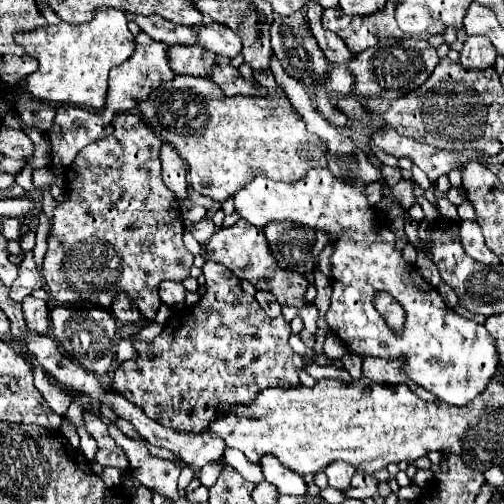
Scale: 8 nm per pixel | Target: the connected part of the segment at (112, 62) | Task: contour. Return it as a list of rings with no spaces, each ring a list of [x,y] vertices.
[[[114,7],[100,9],[96,17],[82,25],[58,23],[38,27],[36,31],[16,31],[14,39],[26,49],[26,55],[36,57],[40,67],[26,79],[26,89],[40,101],[70,103],[90,109],[102,109],[108,91],[108,73],[112,67],[124,63],[136,43],[128,29],[124,11]]]

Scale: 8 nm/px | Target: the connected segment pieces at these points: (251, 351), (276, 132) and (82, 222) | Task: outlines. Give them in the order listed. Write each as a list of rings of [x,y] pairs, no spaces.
[[[206,261],[202,271],[206,277],[206,291],[202,293],[200,301],[192,307],[174,311],[174,315],[166,321],[164,331],[152,343],[138,343],[138,357],[120,363],[114,371],[114,389],[130,403],[144,409],[150,419],[180,433],[200,433],[214,420],[214,413],[222,403],[240,405],[246,399],[246,389],[260,393],[266,387],[296,387],[300,383],[298,369],[305,370],[316,380],[338,379],[342,383],[352,381],[346,369],[340,371],[332,365],[322,367],[316,363],[306,364],[300,355],[296,355],[288,345],[290,325],[284,321],[284,317],[270,319],[264,315],[264,309],[256,303],[256,299],[242,289],[242,283],[236,279],[234,271],[226,269],[222,263],[212,261]]]
[[[176,75],[170,83],[162,83],[162,87],[158,87],[148,97],[148,101],[140,103],[134,111],[138,111],[146,121],[150,121],[150,127],[160,133],[160,139],[172,143],[184,157],[190,167],[190,187],[218,203],[226,201],[254,177],[270,177],[274,181],[292,183],[296,179],[302,179],[314,167],[326,167],[326,149],[320,143],[312,141],[318,137],[306,131],[304,121],[296,115],[296,111],[284,97],[226,97],[216,83],[204,77]]]
[[[120,113],[114,117],[114,133],[84,147],[66,169],[68,193],[66,201],[54,209],[54,233],[48,239],[42,265],[50,297],[56,303],[84,303],[88,307],[108,309],[116,291],[124,291],[136,303],[142,319],[152,321],[160,307],[160,281],[184,281],[190,275],[194,255],[182,243],[184,223],[180,203],[160,177],[160,145],[158,135],[142,125],[138,115]]]

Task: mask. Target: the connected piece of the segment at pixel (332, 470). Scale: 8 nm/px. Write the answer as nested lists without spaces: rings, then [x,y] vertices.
[[[336,461],[336,463],[332,463],[330,467],[326,467],[324,473],[326,473],[326,477],[328,477],[328,485],[330,485],[330,487],[340,489],[340,491],[346,491],[352,475],[356,473],[356,469],[350,467],[348,463]]]

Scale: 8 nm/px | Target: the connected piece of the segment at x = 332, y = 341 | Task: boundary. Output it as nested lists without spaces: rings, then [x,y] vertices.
[[[328,333],[328,335],[326,335],[326,341],[324,341],[324,353],[326,353],[330,359],[342,359],[344,353],[346,353],[346,347],[344,347],[344,343],[340,341],[340,337],[336,337],[334,333]]]

